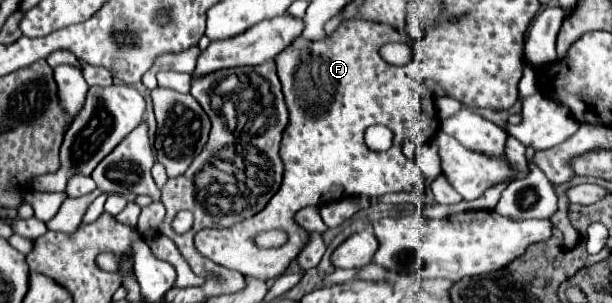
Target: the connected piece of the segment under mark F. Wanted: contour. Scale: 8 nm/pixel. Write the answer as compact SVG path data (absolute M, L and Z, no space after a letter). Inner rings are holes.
M345 19L331 35L325 35L323 39L317 39L317 41L307 41L307 39L303 39L303 37L299 35L297 41L293 41L285 51L281 51L281 53L277 55L277 59L275 59L275 63L277 63L277 75L279 75L279 79L281 79L285 103L287 103L287 109L289 109L289 125L287 125L287 129L283 131L283 141L281 141L281 161L283 161L283 165L285 165L283 183L281 183L279 191L275 193L275 197L271 197L271 201L265 205L265 209L259 211L257 215L253 215L253 217L249 217L249 219L243 219L243 221L239 221L237 225L231 225L231 227L223 227L223 229L203 229L203 231L199 231L199 233L195 235L195 245L197 245L199 253L203 253L203 255L209 257L211 261L215 261L215 263L219 263L219 265L223 265L223 267L227 267L227 269L235 269L235 271L239 271L239 273L243 273L243 275L253 275L253 277L259 277L259 279L265 279L265 281L267 281L267 279L279 277L279 275L287 269L287 265L297 257L301 245L305 243L307 231L301 229L301 227L297 227L297 225L293 223L293 215L295 215L299 209L303 209L303 207L307 207L307 205L323 205L323 203L333 203L333 201L349 199L349 197L353 197L353 195L377 195L377 197L379 197L379 195L385 195L385 193L397 193L400 191L414 191L417 195L423 195L423 193L425 193L425 178L415 161L409 160L404 156L402 147L405 141L413 141L415 145L421 145L421 143L429 143L429 141L433 139L433 135L435 135L435 131L437 131L437 125L433 125L433 121L425 121L425 115L429 113L427 107L431 107L431 101L433 101L433 99L431 99L433 93L429 91L429 95L423 95L423 91L425 91L427 87L425 87L425 83L423 83L425 79L423 79L423 75L421 75L419 81L417 81L417 101L419 101L419 105L413 105L413 97L409 97L409 93L411 93L409 77L407 77L407 67L409 67L409 65L389 65L389 63L379 55L379 49L381 49L385 43L389 43L389 41L409 41L409 35L407 35L407 31L399 31L399 29L395 29L395 27L387 25L387 23L375 23L375 21L365 21L365 19ZM271 229L281 229L281 231L285 231L285 233L287 233L287 243L281 245L279 249L261 249L261 247L257 247L257 245L255 245L255 237L261 235L261 233L265 233L265 231L271 231Z

